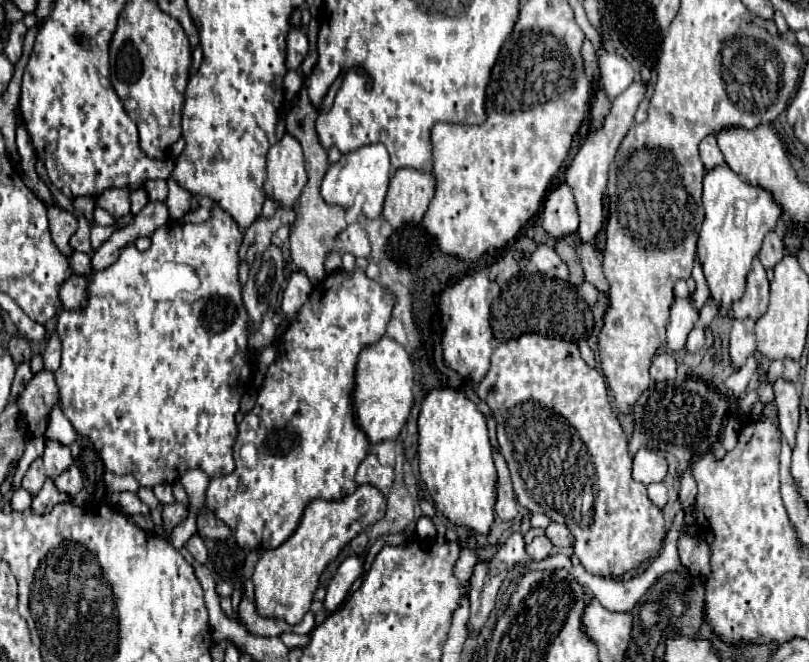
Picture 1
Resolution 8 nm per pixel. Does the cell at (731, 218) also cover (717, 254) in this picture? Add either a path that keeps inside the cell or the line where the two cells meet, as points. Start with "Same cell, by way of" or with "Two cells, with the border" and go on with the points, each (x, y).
Same cell, by way of (726, 236)

